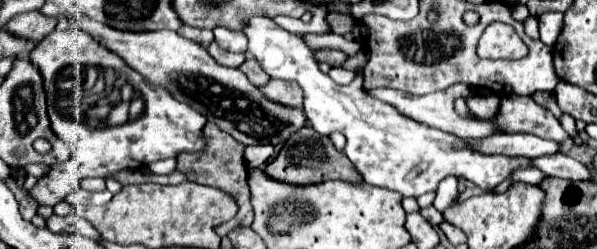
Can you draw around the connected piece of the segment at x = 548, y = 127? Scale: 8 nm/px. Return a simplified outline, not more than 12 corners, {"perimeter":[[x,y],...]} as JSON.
{"perimeter":[[504,97],[506,133],[566,141],[560,121],[532,97]]}

